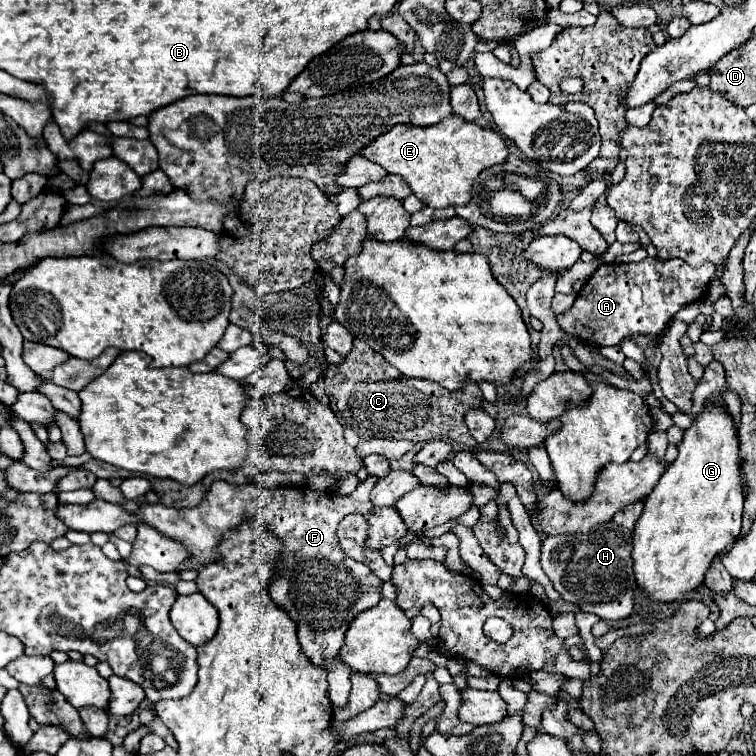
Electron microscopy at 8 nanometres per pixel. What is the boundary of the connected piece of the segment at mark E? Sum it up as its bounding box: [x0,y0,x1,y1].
[360,116,508,208]

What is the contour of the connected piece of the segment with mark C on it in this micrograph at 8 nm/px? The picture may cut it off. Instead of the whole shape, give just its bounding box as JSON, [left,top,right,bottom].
[324,338,482,448]

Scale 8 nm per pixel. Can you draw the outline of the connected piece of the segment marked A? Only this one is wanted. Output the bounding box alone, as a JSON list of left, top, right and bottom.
[558,256,716,346]

